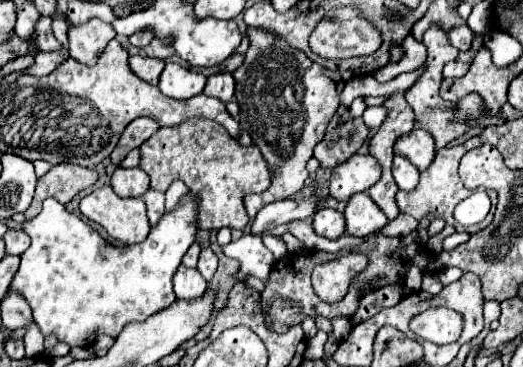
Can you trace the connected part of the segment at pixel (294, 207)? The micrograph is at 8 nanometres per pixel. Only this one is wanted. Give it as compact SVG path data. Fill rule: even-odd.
M305 197L305 199L283 199L277 203L269 203L265 205L255 221L251 223L251 235L261 235L265 231L271 231L277 225L295 221L295 219L307 219L315 213L315 205L317 205L319 197Z

